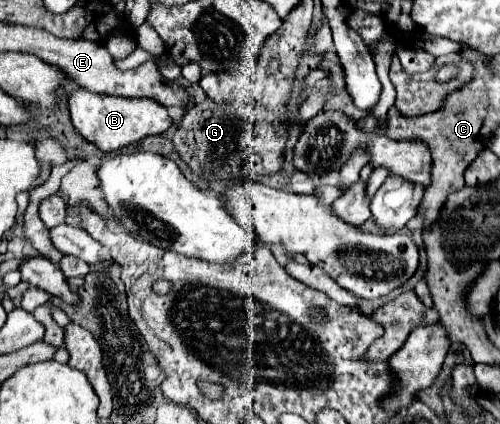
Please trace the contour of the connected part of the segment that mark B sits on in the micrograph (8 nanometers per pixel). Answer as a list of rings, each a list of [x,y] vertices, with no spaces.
[[[73,87],[67,93],[67,97],[69,97],[69,113],[73,127],[87,141],[95,143],[103,153],[127,147],[147,135],[165,133],[173,125],[173,119],[169,117],[167,109],[153,99],[125,99],[115,95],[99,95],[83,87]]]

